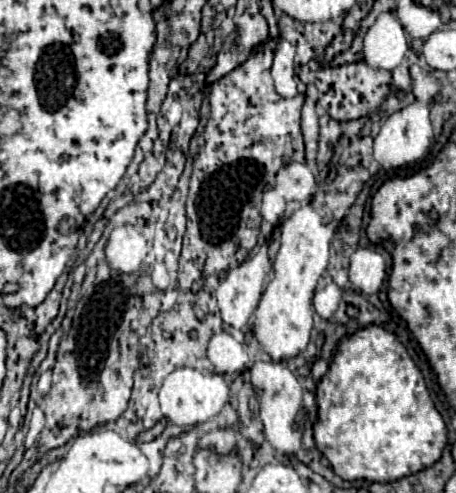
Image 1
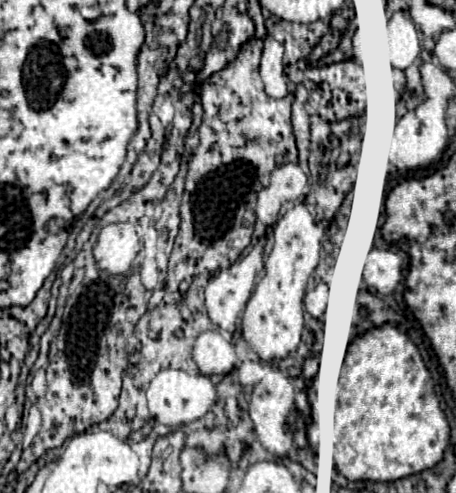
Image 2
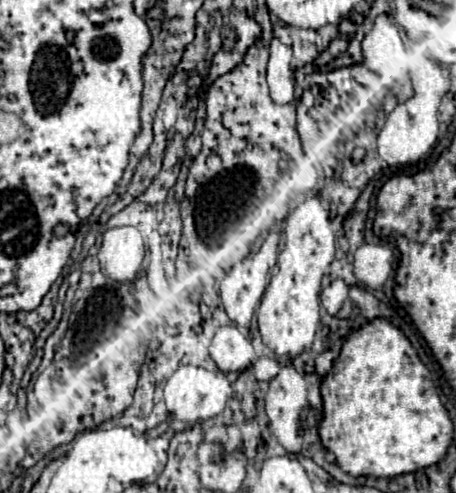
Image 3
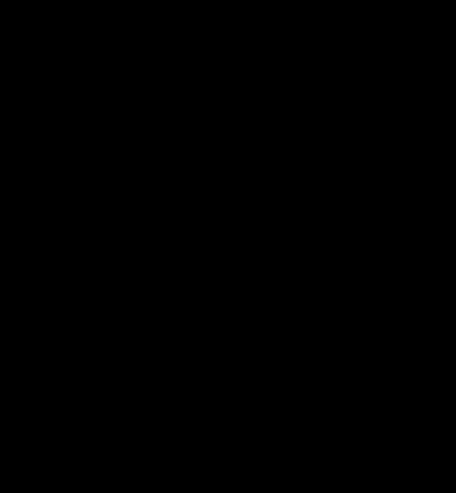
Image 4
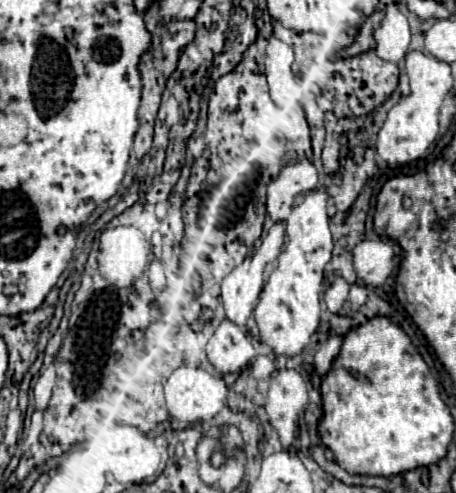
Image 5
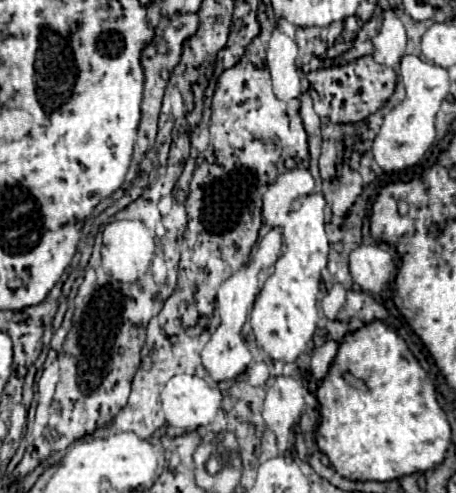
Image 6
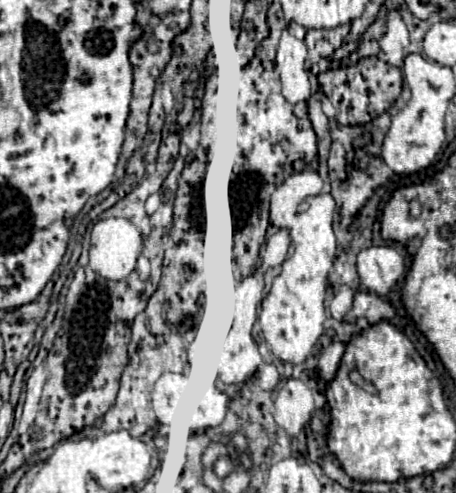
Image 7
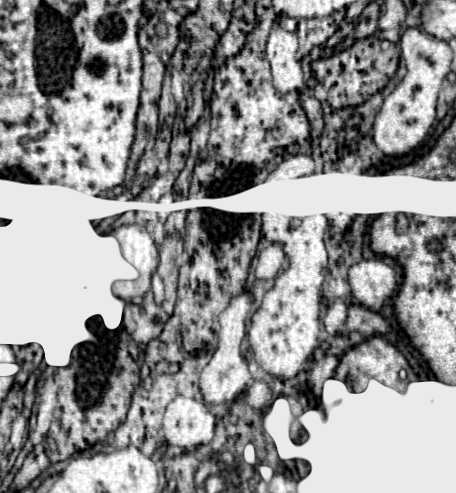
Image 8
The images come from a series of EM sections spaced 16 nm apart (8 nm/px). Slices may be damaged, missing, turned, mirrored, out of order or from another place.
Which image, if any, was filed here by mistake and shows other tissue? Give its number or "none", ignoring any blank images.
none

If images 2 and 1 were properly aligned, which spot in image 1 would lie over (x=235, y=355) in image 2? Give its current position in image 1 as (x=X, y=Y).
(x=247, y=355)

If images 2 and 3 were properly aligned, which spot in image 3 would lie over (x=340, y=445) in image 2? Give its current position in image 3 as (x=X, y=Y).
(x=340, y=441)

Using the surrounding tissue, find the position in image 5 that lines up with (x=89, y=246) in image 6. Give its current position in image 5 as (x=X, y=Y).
(x=85, y=252)

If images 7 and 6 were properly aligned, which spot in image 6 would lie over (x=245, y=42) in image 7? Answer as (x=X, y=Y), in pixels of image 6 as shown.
(x=235, y=40)

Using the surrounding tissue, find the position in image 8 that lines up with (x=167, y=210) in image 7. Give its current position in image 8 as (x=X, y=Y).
(x=180, y=215)

